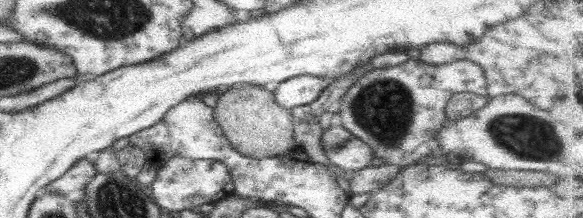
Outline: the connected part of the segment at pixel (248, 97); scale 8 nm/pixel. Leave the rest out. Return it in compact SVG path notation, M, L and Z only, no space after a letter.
M238 85L220 93L218 101L213 108L213 118L221 129L226 141L239 153L246 157L263 158L277 155L288 156L295 147L293 141L293 118L288 109L283 109L273 101L272 92L264 90L261 86Z

